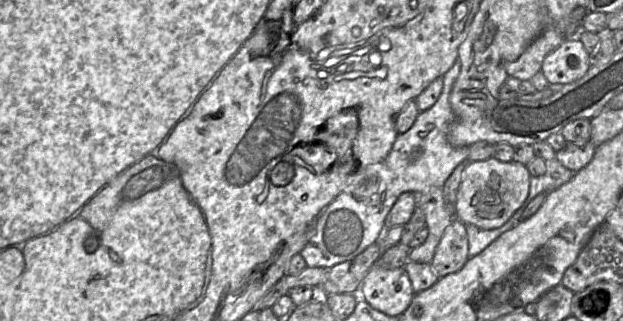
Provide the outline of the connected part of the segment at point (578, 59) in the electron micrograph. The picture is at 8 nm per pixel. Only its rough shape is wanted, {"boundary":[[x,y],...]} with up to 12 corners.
{"boundary":[[577,36],[565,39],[543,60],[550,84],[582,78],[590,55]]}

